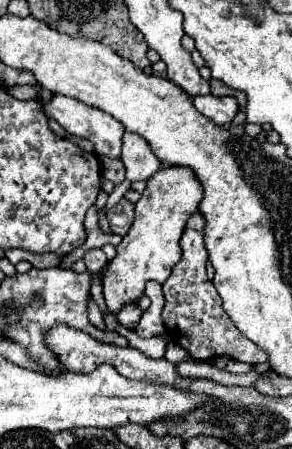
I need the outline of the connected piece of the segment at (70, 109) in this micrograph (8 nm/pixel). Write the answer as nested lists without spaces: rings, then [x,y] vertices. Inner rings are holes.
[[[55,94],[53,100],[51,100],[47,106],[43,106],[43,110],[45,110],[45,114],[49,114],[51,118],[55,118],[69,134],[81,136],[81,138],[87,138],[89,142],[93,142],[97,154],[109,156],[109,158],[119,158],[119,156],[121,156],[125,126],[123,126],[119,120],[115,120],[113,116],[101,112],[99,108],[87,106],[87,104],[83,104],[83,102],[77,100],[77,98],[61,96],[61,94]]]

